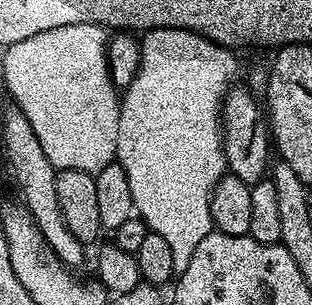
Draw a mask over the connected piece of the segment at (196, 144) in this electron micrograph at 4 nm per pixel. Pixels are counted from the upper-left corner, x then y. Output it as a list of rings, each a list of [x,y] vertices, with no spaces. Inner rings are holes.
[[[151,28],[141,37],[142,45],[142,61],[138,67],[136,78],[132,80],[129,86],[124,90],[124,96],[130,100],[138,100],[138,109],[128,107],[124,112],[124,154],[126,157],[121,157],[120,163],[122,169],[128,174],[128,187],[132,190],[132,198],[135,202],[146,200],[147,217],[154,216],[154,224],[152,220],[152,231],[160,234],[160,238],[164,238],[164,242],[168,242],[168,247],[172,250],[172,262],[174,263],[175,273],[180,274],[188,266],[188,258],[192,258],[192,253],[195,252],[196,246],[200,246],[200,242],[204,242],[204,238],[214,228],[212,222],[212,210],[210,209],[210,192],[216,186],[216,182],[222,176],[227,175],[226,155],[222,149],[222,125],[221,116],[224,112],[224,101],[227,92],[230,91],[235,83],[234,75],[238,72],[238,60],[233,51],[229,48],[222,47],[221,44],[206,40],[200,34],[189,32],[186,28]]]

